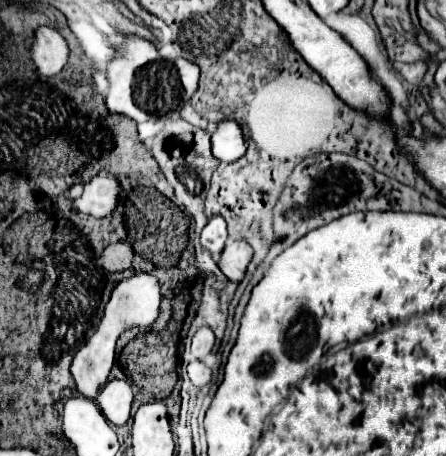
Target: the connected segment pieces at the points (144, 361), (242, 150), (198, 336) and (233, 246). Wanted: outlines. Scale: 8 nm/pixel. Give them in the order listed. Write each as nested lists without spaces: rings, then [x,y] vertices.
[[[166,326],[162,332],[156,332],[156,328],[152,328],[126,344],[126,348],[120,354],[120,370],[138,388],[140,394],[154,400],[166,400],[178,380],[178,374],[176,374],[178,348],[176,346],[178,346],[178,336],[174,330],[168,330]]]
[[[224,120],[218,124],[218,130],[212,134],[212,154],[222,164],[232,164],[240,160],[248,150],[248,144],[242,136],[242,130],[236,122]]]
[[[202,326],[192,336],[192,356],[198,360],[204,360],[206,354],[210,354],[212,346],[214,346],[214,332],[208,326]]]
[[[228,240],[222,250],[218,268],[222,270],[222,274],[228,280],[240,282],[244,278],[244,272],[246,272],[246,266],[250,260],[252,260],[252,246],[248,242]]]

